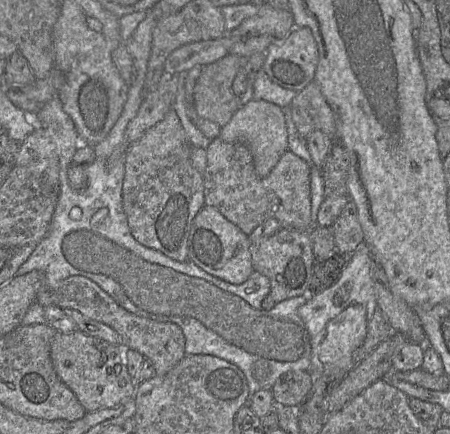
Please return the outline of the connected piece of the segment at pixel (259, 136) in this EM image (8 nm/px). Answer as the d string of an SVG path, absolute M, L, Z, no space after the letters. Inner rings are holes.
M250 100L241 106L223 127L219 137L227 143L244 143L250 150L256 174L267 177L288 150L288 134L281 107L264 100Z

